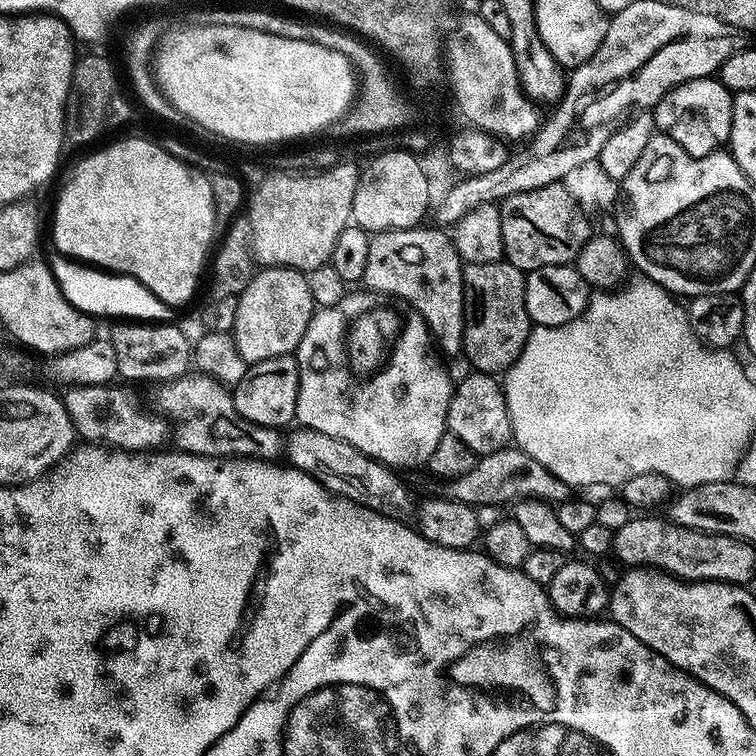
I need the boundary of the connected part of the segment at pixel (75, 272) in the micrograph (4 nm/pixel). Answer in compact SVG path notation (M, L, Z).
M59 254L53 257L50 267L55 281L58 282L66 300L76 309L96 318L116 316L112 318L128 319L132 322L170 322L175 319L175 309L158 299L148 287L142 286L133 276L111 273Z

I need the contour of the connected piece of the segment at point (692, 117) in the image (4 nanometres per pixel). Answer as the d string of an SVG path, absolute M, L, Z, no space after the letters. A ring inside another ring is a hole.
M719 79L691 80L671 88L651 109L651 113L656 119L657 129L672 140L677 140L686 154L709 156L728 144L732 125L732 97L733 93Z

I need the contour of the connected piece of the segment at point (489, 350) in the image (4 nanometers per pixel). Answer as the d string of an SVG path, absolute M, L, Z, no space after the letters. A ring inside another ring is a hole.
M507 260L464 264L464 342L462 356L477 372L503 374L522 354L534 327L526 310L525 273Z

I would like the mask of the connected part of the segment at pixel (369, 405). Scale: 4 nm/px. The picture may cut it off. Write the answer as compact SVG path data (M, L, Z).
M352 290L338 302L334 302L334 306L326 306L313 311L310 326L306 326L306 334L294 353L296 363L300 366L300 385L298 386L298 402L296 403L296 420L299 427L318 430L322 434L330 434L330 438L342 438L342 442L350 442L350 446L362 450L362 454L379 460L382 464L387 464L393 470L401 470L400 468L415 470L427 465L430 454L434 454L438 442L442 442L442 438L446 434L448 407L454 387L453 377L448 377L448 372L444 369L443 362L436 357L435 351L437 352L434 347L434 337L428 331L428 324L416 312L415 308L401 306L395 299L385 298L378 292Z

